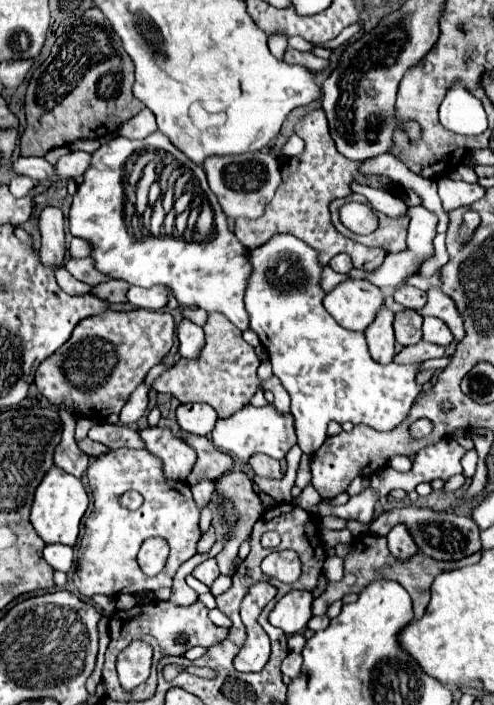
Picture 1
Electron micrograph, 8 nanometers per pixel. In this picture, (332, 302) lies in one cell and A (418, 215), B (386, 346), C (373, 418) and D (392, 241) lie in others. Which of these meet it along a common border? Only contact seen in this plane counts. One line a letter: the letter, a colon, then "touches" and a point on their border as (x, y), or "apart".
A: touches (373, 283)
B: touches (374, 317)
C: touches (335, 318)
D: apart

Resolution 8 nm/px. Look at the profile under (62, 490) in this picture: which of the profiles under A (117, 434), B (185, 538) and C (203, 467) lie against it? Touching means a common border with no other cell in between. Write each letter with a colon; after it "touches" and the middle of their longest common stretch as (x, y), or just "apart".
A: apart
B: touches (90, 504)
C: apart

